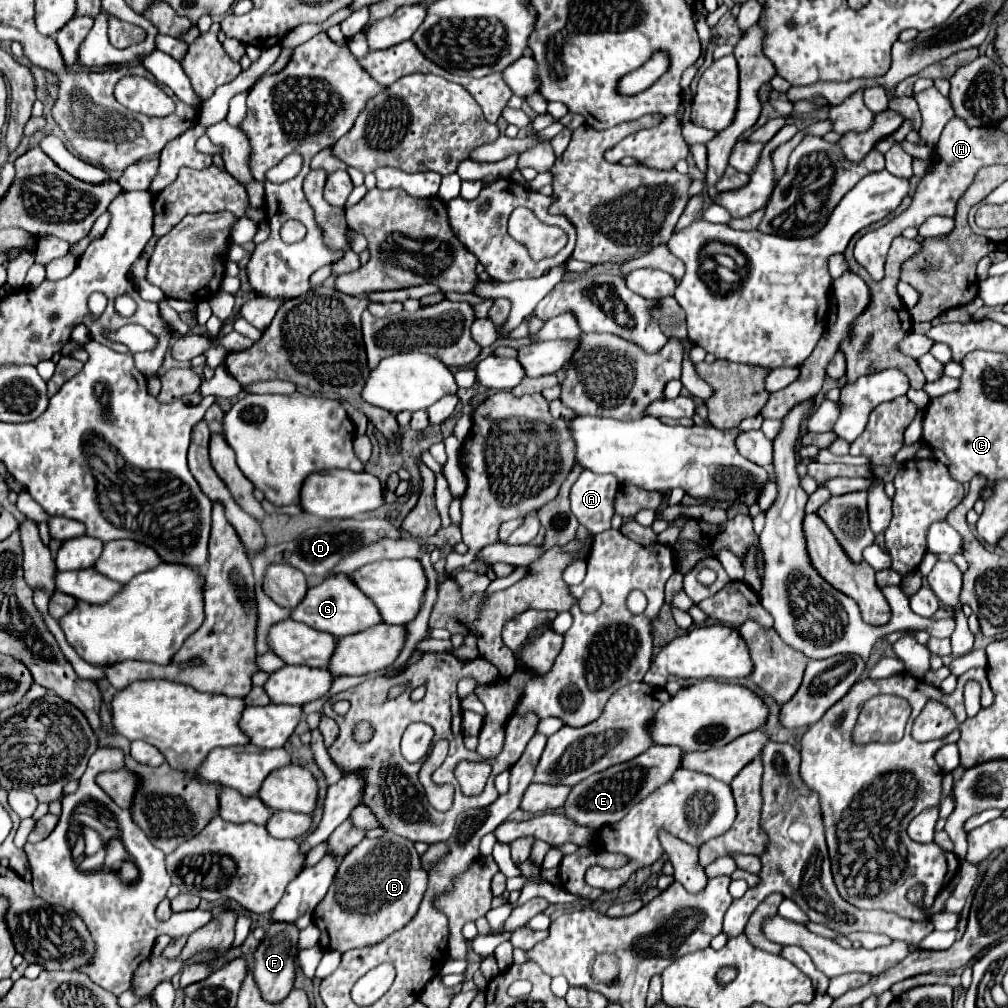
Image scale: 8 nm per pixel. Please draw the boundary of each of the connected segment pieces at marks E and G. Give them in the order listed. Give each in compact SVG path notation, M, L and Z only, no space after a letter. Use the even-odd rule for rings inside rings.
M651 746L645 754L639 754L637 758L611 766L603 772L597 772L579 784L573 786L567 802L565 802L565 816L573 818L575 822L589 826L589 828L603 828L605 824L619 822L627 810L641 802L645 796L653 794L661 784L667 784L681 768L681 754L683 750L677 746Z
M345 574L329 576L319 586L309 588L305 600L291 612L291 618L297 622L303 622L315 630L329 632L337 638L363 632L369 626L375 626L381 622L381 614L377 612L377 606L365 596L365 592L361 592L357 588L357 584L353 584L353 578L345 576Z

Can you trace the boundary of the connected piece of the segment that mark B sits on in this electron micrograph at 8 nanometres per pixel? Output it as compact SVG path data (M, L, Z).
M391 832L381 838L365 838L345 856L329 894L313 912L313 922L321 930L321 948L347 952L385 940L413 918L425 888L427 872L413 842Z

